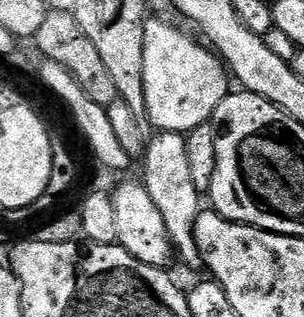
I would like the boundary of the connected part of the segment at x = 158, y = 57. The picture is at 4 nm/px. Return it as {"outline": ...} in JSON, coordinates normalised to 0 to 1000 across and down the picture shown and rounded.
{"outline":[[[516,50],[497,54],[480,69],[470,132],[474,303],[484,366],[503,401],[533,416],[609,426],[648,397],[681,394],[701,375],[724,315],[737,315],[743,300],[760,293],[763,259],[730,186],[701,158],[681,151],[661,129],[635,132],[605,98],[559,79],[572,76]]]}

